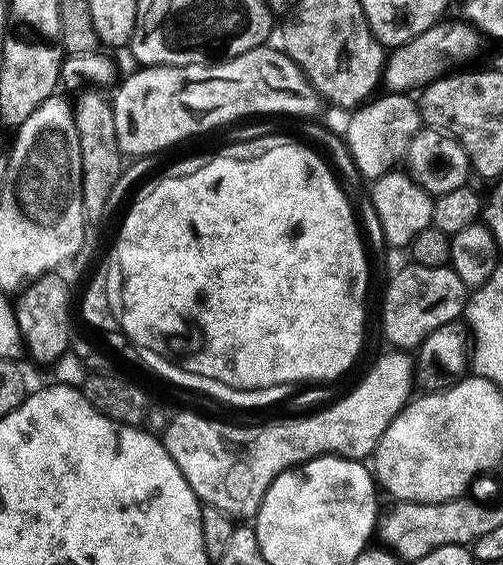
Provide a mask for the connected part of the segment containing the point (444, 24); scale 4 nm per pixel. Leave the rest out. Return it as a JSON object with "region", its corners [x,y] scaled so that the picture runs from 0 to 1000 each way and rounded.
{"region":[[[893,35],[875,37],[859,50],[851,50],[851,57],[843,57],[835,64],[821,67],[811,78],[781,83],[781,87],[773,90],[763,119],[765,158],[775,163],[829,161],[833,156],[847,152],[853,145],[863,145],[867,140],[897,129],[899,117],[895,117],[895,110],[926,110],[918,113],[940,112],[934,108],[948,99],[950,87],[958,81],[958,73],[962,73],[960,62],[948,48],[936,44],[934,39],[926,35],[915,35],[915,39],[893,39]]]}

